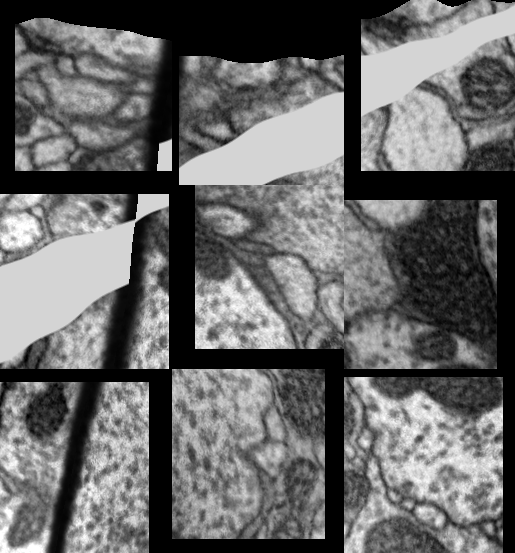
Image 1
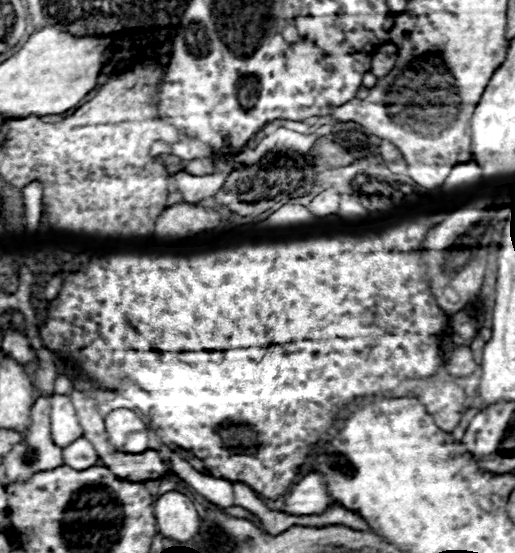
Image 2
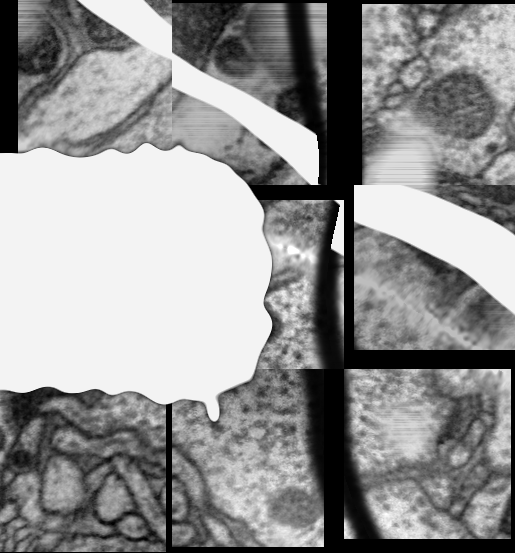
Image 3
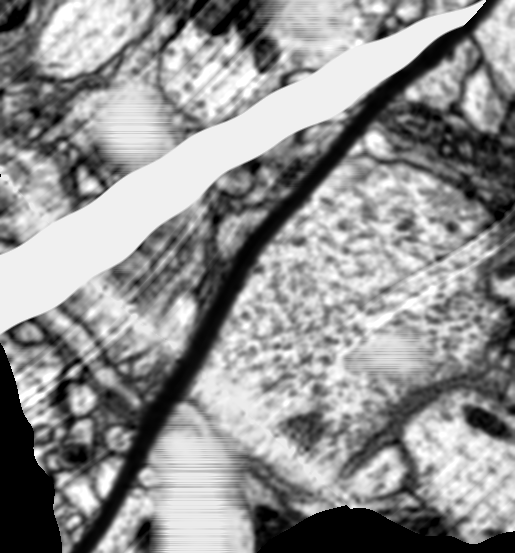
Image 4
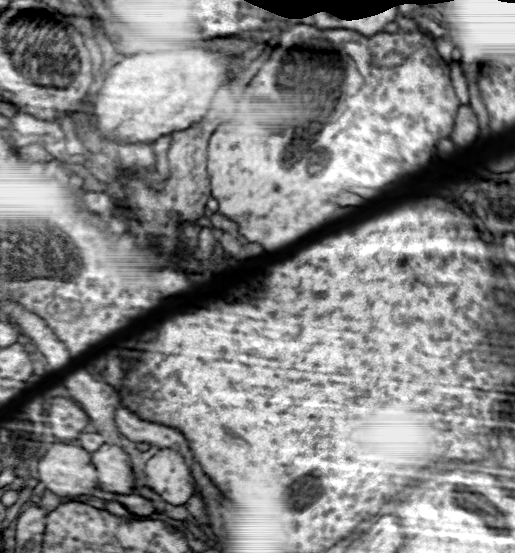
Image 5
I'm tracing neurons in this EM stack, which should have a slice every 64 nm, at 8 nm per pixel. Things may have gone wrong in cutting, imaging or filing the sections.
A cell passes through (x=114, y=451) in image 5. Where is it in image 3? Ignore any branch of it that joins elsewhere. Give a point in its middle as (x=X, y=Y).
(x=113, y=502)

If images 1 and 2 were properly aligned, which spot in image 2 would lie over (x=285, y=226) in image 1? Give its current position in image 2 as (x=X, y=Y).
(x=125, y=219)

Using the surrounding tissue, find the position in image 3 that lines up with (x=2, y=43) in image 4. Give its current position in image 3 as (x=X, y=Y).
(x=24, y=89)

